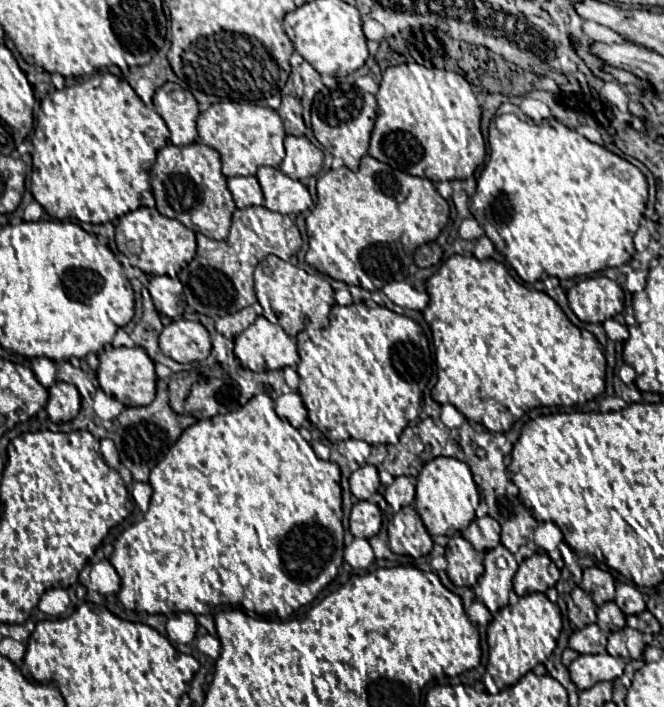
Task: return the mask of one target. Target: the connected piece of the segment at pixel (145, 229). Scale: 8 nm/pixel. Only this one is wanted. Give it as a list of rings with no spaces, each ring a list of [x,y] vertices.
[[[138,208],[120,218],[120,224],[116,228],[116,246],[124,256],[128,256],[130,264],[140,268],[142,272],[174,278],[194,258],[196,236],[178,220],[162,216],[156,208]]]

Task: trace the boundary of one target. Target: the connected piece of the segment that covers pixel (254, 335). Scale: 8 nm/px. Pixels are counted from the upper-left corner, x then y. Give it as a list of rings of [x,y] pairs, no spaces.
[[[258,316],[252,326],[248,326],[238,338],[234,346],[234,354],[238,356],[240,364],[244,368],[250,368],[252,372],[262,372],[262,370],[280,370],[280,368],[294,368],[300,362],[296,342],[290,338],[278,324],[268,322],[264,316]]]

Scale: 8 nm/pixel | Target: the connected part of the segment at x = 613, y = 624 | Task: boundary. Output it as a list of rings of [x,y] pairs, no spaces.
[[[614,602],[602,604],[598,608],[598,622],[596,622],[604,632],[618,632],[620,628],[626,626],[626,616],[620,612],[620,608]]]

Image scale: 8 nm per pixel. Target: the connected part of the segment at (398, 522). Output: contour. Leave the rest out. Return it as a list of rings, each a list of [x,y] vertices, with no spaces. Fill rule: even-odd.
[[[412,506],[402,508],[388,524],[390,550],[412,558],[428,556],[432,552],[432,536],[424,528],[418,512]]]

